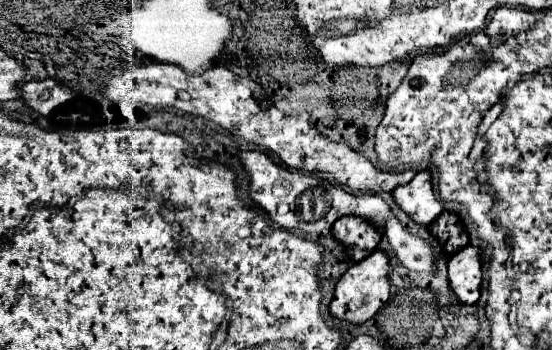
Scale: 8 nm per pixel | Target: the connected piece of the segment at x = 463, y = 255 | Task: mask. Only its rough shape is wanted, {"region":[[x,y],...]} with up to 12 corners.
{"region":[[481,250],[449,260],[449,286],[463,304],[481,296]]}

